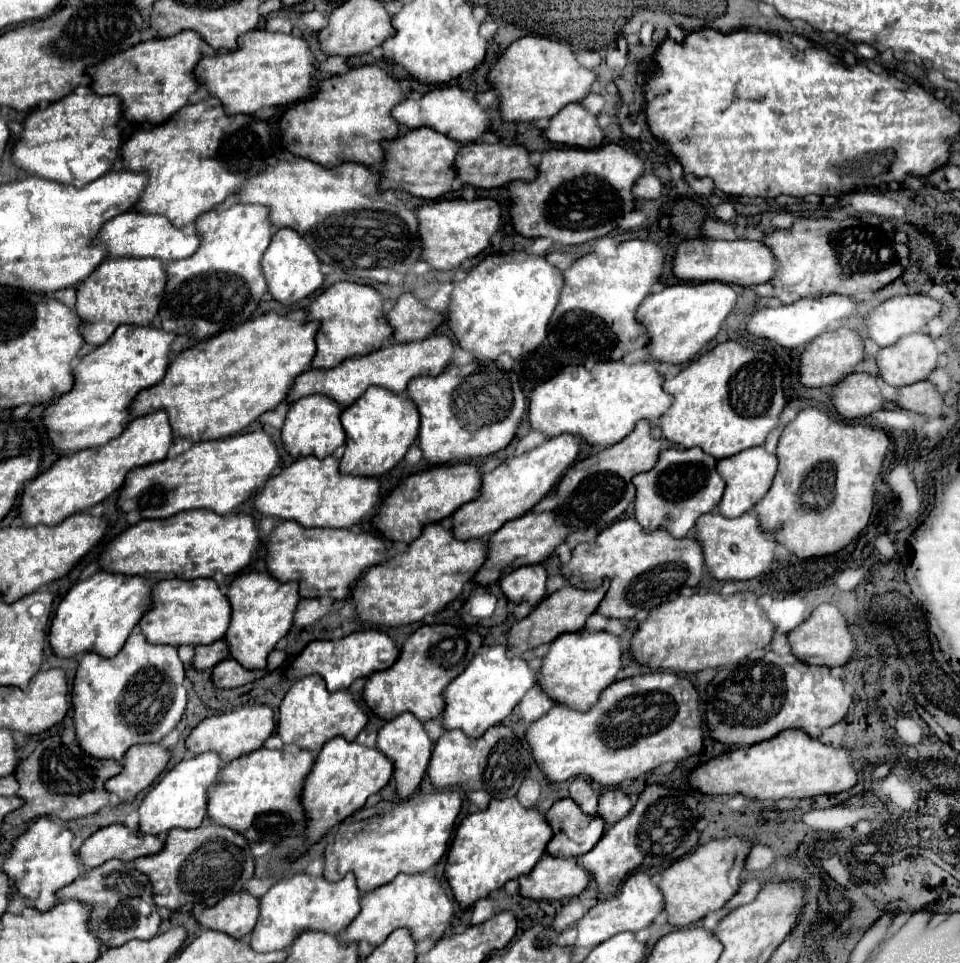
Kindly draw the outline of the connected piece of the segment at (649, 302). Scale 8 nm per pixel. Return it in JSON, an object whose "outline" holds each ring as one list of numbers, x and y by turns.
{"outline":[[702,282,694,286,676,284,664,288,662,292,650,294,638,308,640,322,644,322,652,334,650,356,658,362,672,364,686,364,694,360,700,348,718,336,720,326,734,310,736,300,738,294,730,284,724,282]]}

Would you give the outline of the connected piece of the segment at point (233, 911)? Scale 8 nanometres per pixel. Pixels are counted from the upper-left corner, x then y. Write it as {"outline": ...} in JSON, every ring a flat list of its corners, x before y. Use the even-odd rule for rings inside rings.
{"outline":[[246,890,222,898,214,906,194,906,194,916,202,926,226,932,234,938,244,938,256,926,260,914,260,900]]}

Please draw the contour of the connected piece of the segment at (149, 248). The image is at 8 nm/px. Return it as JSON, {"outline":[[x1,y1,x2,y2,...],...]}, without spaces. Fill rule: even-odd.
{"outline":[[126,212,116,218,112,218,108,224,104,224,104,230,98,238,106,248,110,256,136,256,136,258,158,258,162,262,174,262,192,256,200,246,198,234,184,234,182,228,176,228,168,218,158,214,140,214,140,212]]}

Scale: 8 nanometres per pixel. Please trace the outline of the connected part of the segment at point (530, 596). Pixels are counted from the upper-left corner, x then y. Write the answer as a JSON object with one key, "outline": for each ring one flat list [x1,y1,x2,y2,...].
{"outline":[[542,564,520,566,500,578,500,588,506,594,506,598,514,604,538,604,546,596,546,578,548,572]]}

